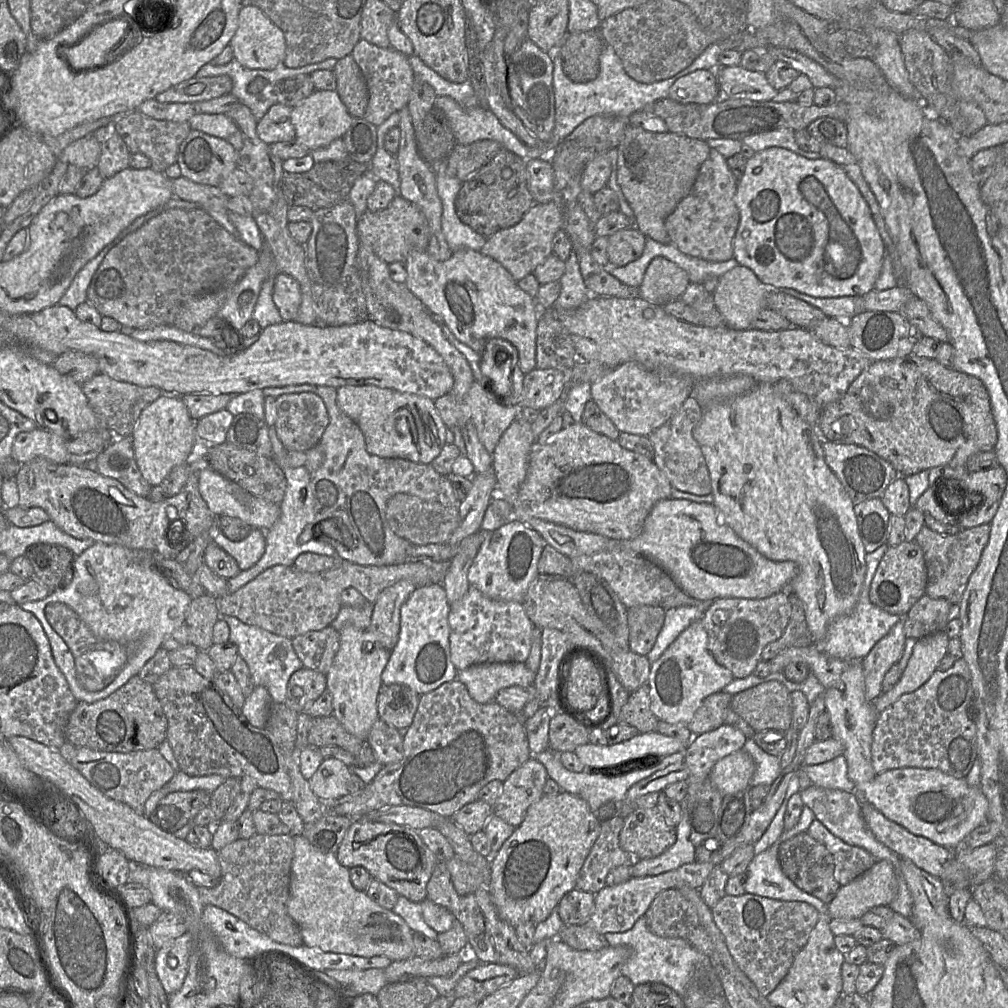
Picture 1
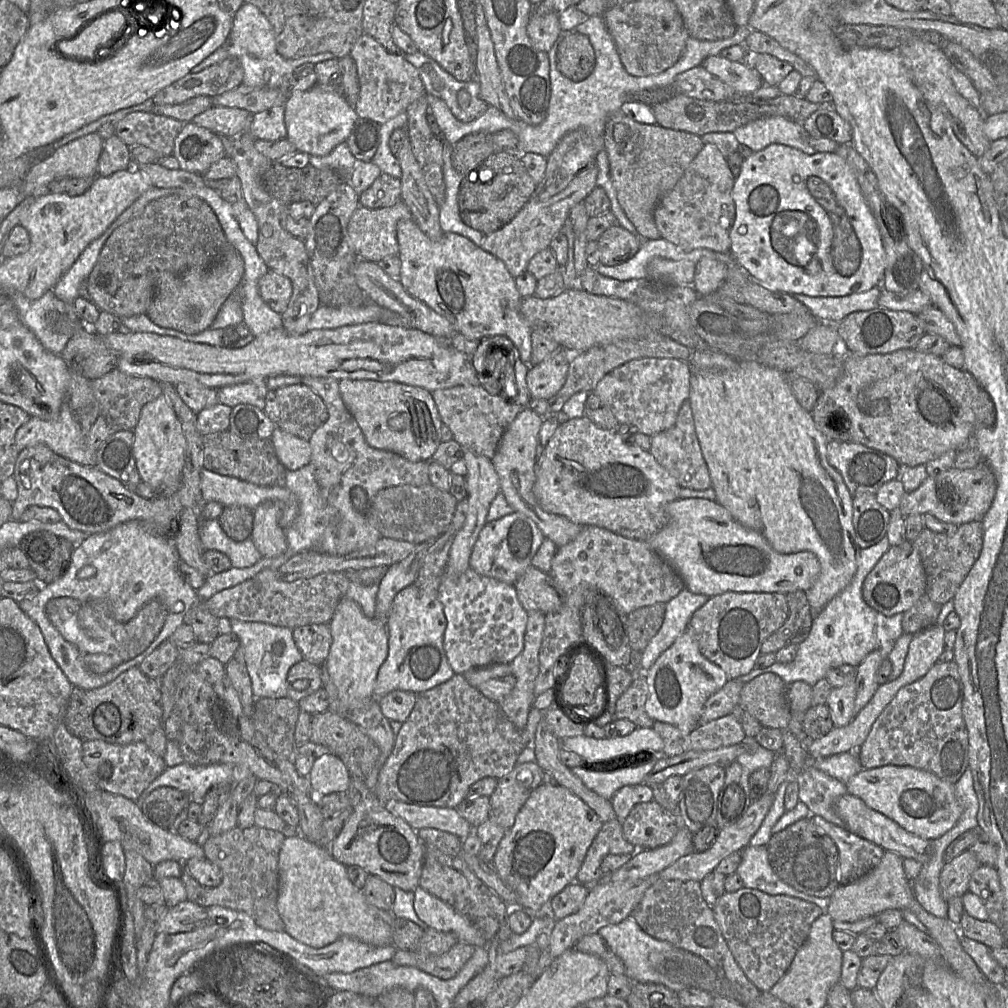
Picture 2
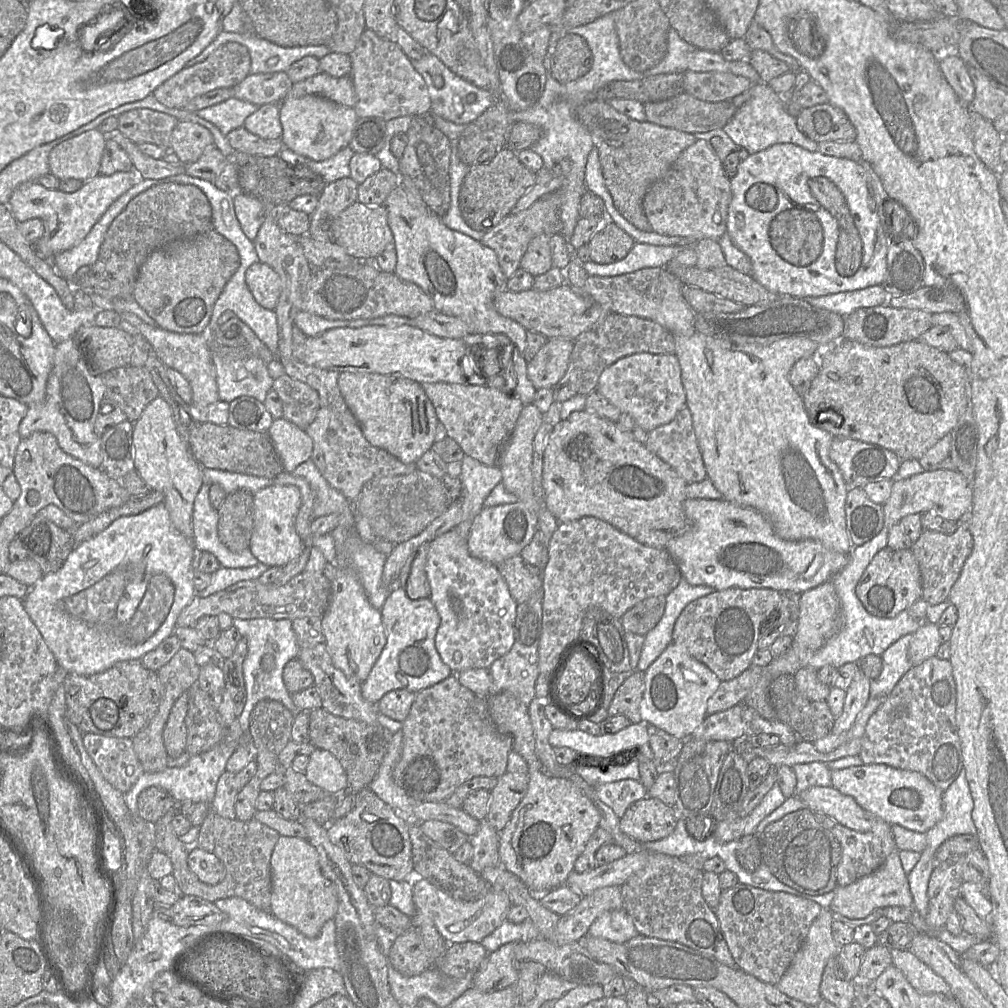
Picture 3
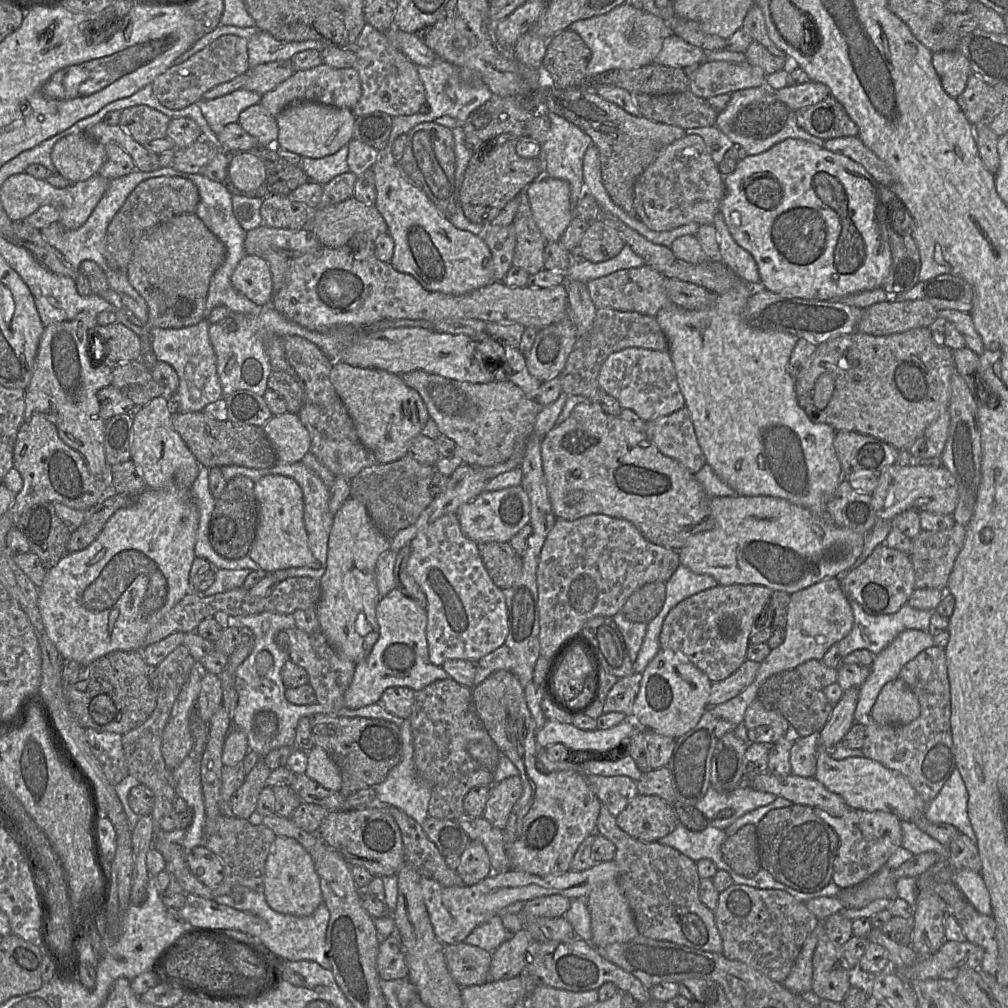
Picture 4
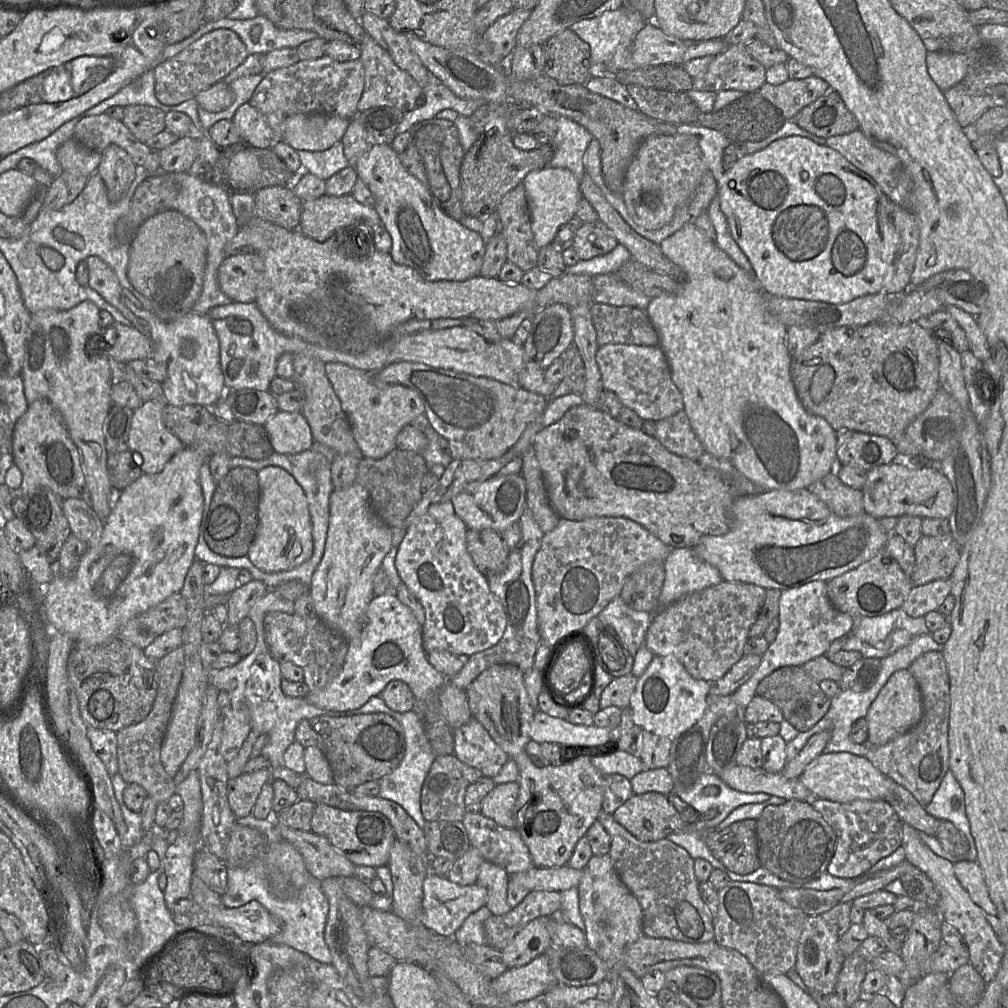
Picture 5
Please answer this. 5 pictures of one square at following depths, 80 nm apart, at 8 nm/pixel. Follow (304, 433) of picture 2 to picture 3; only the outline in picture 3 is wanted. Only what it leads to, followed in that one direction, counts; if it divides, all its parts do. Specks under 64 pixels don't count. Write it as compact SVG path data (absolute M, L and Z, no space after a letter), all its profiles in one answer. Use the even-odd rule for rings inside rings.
M288 374L274 379L272 389L282 401L283 418L306 431L319 410L318 392Z

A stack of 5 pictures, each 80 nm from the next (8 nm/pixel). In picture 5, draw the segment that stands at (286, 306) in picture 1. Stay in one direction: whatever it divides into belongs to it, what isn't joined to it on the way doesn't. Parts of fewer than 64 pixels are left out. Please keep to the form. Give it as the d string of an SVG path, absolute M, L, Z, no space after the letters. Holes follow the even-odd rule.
M257 254L229 255L218 270L219 287L233 302L255 303L259 274L263 269L263 260Z

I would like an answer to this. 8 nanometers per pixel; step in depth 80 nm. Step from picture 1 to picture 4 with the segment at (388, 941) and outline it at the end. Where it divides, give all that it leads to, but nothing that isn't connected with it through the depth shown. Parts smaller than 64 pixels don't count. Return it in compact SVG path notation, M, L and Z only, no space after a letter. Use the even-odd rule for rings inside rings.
M277 836L273 841L265 864L264 894L271 909L298 917L311 915L323 903L313 858L295 839Z

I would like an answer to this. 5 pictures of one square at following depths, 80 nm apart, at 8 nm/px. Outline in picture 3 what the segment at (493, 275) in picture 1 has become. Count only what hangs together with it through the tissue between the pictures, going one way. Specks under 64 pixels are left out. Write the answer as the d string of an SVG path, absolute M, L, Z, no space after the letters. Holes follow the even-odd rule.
M401 184L391 191L384 206L397 254L396 275L419 286L432 298L435 310L466 322L471 334L503 334L523 355L527 329L501 315L495 307L495 299L508 290L508 278L496 253L480 241L448 228L430 209L420 211L414 207Z

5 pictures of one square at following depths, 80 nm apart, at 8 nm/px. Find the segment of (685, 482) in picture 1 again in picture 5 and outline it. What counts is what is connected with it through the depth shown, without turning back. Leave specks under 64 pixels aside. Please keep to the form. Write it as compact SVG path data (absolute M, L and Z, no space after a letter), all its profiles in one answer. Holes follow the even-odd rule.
M683 409L674 415L654 422L656 422L654 437L668 451L693 461L699 461L705 451Z

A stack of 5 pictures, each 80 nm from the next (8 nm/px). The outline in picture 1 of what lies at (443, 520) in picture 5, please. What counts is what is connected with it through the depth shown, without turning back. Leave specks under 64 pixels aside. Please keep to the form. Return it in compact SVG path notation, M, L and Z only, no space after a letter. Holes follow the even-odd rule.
M474 587L458 601L450 604L449 646L451 661L457 671L486 663L524 663L531 648L534 625L522 603L486 597Z

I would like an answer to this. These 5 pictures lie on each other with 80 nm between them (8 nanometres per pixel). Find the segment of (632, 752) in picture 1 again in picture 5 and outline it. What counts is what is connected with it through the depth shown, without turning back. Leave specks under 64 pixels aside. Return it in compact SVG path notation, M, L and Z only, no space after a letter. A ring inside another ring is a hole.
M539 709L533 716L530 737L539 744L556 742L574 748L600 748L616 741L615 729L572 724Z

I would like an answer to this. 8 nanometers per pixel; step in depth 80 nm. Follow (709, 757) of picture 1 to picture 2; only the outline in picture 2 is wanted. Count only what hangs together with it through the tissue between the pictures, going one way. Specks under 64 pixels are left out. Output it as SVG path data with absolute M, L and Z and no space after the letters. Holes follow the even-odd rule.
M733 714L698 725L687 738L687 750L715 750L741 743L746 737Z

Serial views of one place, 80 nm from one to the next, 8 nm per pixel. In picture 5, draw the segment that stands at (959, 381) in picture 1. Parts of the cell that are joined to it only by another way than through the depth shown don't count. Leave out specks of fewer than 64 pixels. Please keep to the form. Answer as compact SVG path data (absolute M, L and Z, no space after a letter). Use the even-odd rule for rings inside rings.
M874 322L862 327L835 328L820 334L811 346L792 360L791 378L805 410L825 419L836 432L851 430L883 436L889 440L902 438L909 424L927 409L941 388L937 339L923 322ZM824 365L833 369L834 383L826 398L820 403L815 403L811 398L812 378Z

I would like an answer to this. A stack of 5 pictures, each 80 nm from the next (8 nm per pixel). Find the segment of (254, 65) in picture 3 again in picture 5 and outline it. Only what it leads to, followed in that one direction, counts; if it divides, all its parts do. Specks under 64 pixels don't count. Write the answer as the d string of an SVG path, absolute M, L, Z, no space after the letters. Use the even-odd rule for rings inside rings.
M261 14L248 20L223 18L207 22L191 37L179 43L166 45L162 53L162 60L175 56L204 34L217 29L228 29L235 32L246 46L248 55L266 55L275 49L297 48L303 42L318 37L315 32L309 30L281 29Z

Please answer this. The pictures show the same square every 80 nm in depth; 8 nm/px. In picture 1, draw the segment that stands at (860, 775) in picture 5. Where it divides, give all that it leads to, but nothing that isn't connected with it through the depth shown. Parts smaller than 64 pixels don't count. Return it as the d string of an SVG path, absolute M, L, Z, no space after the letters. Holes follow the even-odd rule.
M906 767L887 770L865 785L862 797L863 801L912 834L923 836L948 849L954 849L975 828L988 822L989 803L980 786L970 786L965 778L955 778L938 769Z

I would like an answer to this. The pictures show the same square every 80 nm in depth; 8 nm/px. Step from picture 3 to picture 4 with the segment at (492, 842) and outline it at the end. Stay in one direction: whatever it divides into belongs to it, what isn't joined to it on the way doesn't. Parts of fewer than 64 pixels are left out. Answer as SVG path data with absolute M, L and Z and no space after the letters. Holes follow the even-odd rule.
M470 840L455 870L465 885L476 884L494 873L487 850L477 840Z

